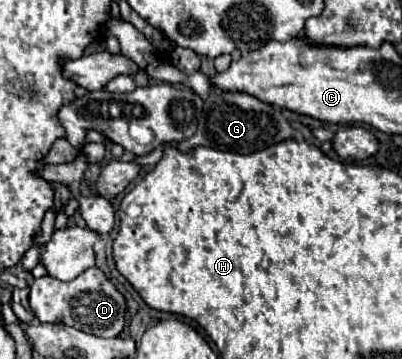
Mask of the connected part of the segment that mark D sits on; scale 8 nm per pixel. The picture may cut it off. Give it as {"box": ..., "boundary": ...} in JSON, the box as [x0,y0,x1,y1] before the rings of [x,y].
{"box":[29,268,125,338],"boundary":[[[89,268],[69,282],[61,282],[53,276],[35,278],[29,286],[29,308],[39,322],[63,322],[101,338],[119,336],[125,328],[125,298],[99,268]]]}

